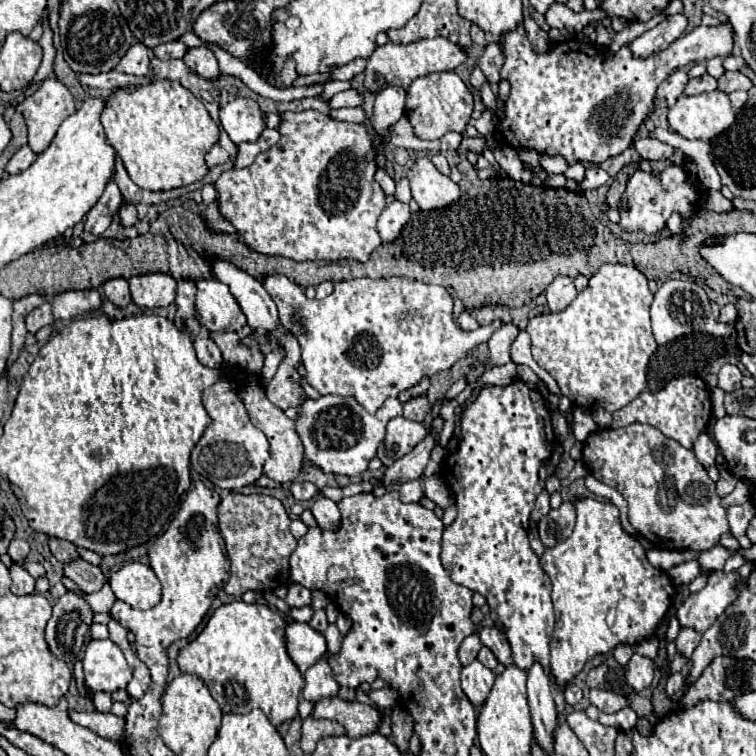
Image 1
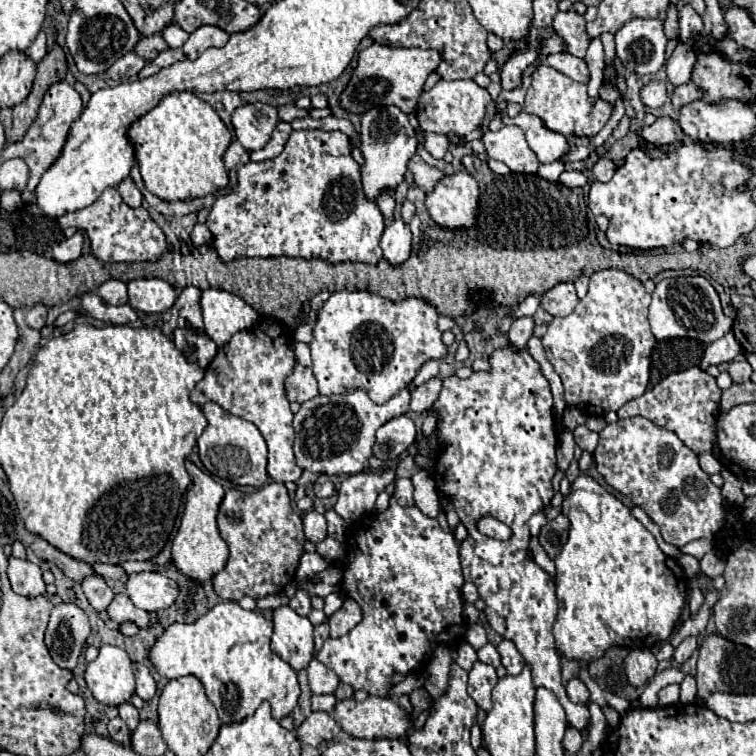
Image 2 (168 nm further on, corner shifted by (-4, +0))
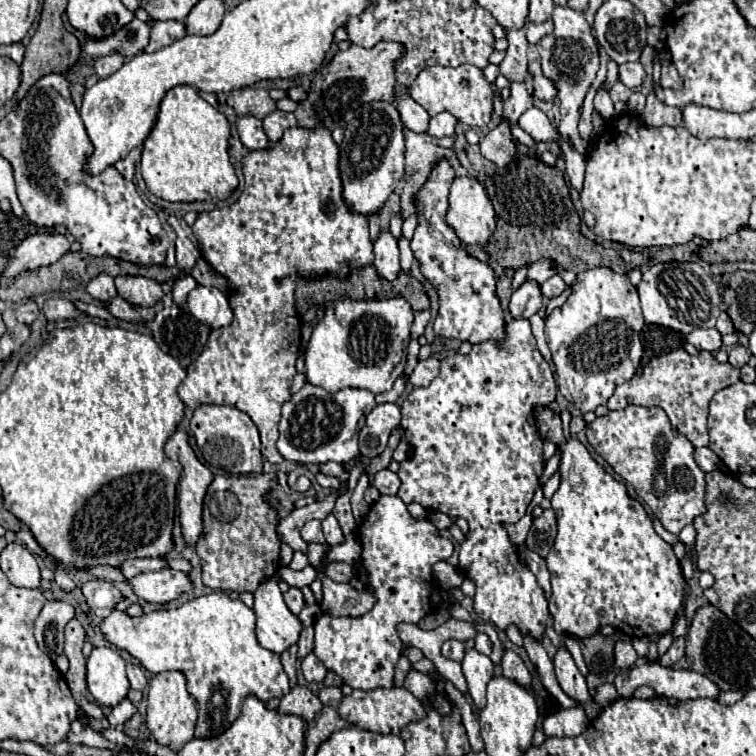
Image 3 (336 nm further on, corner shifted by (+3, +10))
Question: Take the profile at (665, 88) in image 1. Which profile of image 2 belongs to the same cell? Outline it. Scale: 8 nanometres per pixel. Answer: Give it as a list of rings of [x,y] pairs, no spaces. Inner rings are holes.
[[[649,82],[641,90],[641,100],[649,108],[661,108],[667,100],[667,86],[665,82]]]

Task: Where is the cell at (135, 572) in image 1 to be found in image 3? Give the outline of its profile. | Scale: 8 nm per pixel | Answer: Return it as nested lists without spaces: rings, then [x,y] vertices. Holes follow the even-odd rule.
[[[166,568],[162,572],[138,574],[130,580],[130,586],[134,588],[136,596],[140,596],[152,604],[168,604],[194,588],[188,574],[176,572],[170,568]]]

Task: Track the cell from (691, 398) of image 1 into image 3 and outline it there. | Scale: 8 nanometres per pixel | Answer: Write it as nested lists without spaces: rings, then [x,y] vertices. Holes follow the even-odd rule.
[[[678,348],[668,354],[652,358],[644,366],[642,374],[636,374],[632,380],[620,384],[614,390],[612,398],[608,400],[608,408],[622,410],[630,404],[660,406],[668,414],[672,426],[680,434],[684,434],[692,442],[692,446],[700,448],[700,446],[708,446],[706,420],[708,420],[708,404],[712,396],[718,390],[736,384],[740,380],[738,376],[740,376],[738,368],[734,368],[728,362],[720,364],[710,352],[698,352],[696,356],[690,356],[684,348]]]

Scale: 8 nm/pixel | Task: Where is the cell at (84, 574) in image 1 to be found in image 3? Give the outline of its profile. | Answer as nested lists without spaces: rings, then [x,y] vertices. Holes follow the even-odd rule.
[[[92,580],[82,584],[82,594],[92,608],[92,612],[100,618],[110,616],[110,612],[116,608],[116,604],[124,598],[120,590],[114,588],[114,584],[104,582],[104,580]]]

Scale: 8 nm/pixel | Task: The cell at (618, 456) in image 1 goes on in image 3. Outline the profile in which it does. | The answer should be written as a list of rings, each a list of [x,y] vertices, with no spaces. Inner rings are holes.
[[[626,406],[624,410],[608,412],[602,418],[596,418],[592,424],[586,426],[588,442],[590,446],[618,472],[626,482],[630,482],[636,490],[636,494],[650,506],[654,516],[662,522],[662,526],[674,534],[680,534],[680,530],[686,524],[692,524],[692,520],[706,512],[704,506],[704,472],[694,462],[694,446],[686,436],[682,436],[676,428],[672,428],[666,412],[658,406]]]

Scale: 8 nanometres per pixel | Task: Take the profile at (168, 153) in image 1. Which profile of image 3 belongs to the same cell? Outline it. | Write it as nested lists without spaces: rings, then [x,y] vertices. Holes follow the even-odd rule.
[[[192,86],[172,88],[158,112],[158,120],[144,140],[142,178],[148,190],[168,202],[220,202],[238,188],[236,170],[228,154],[230,124]]]

